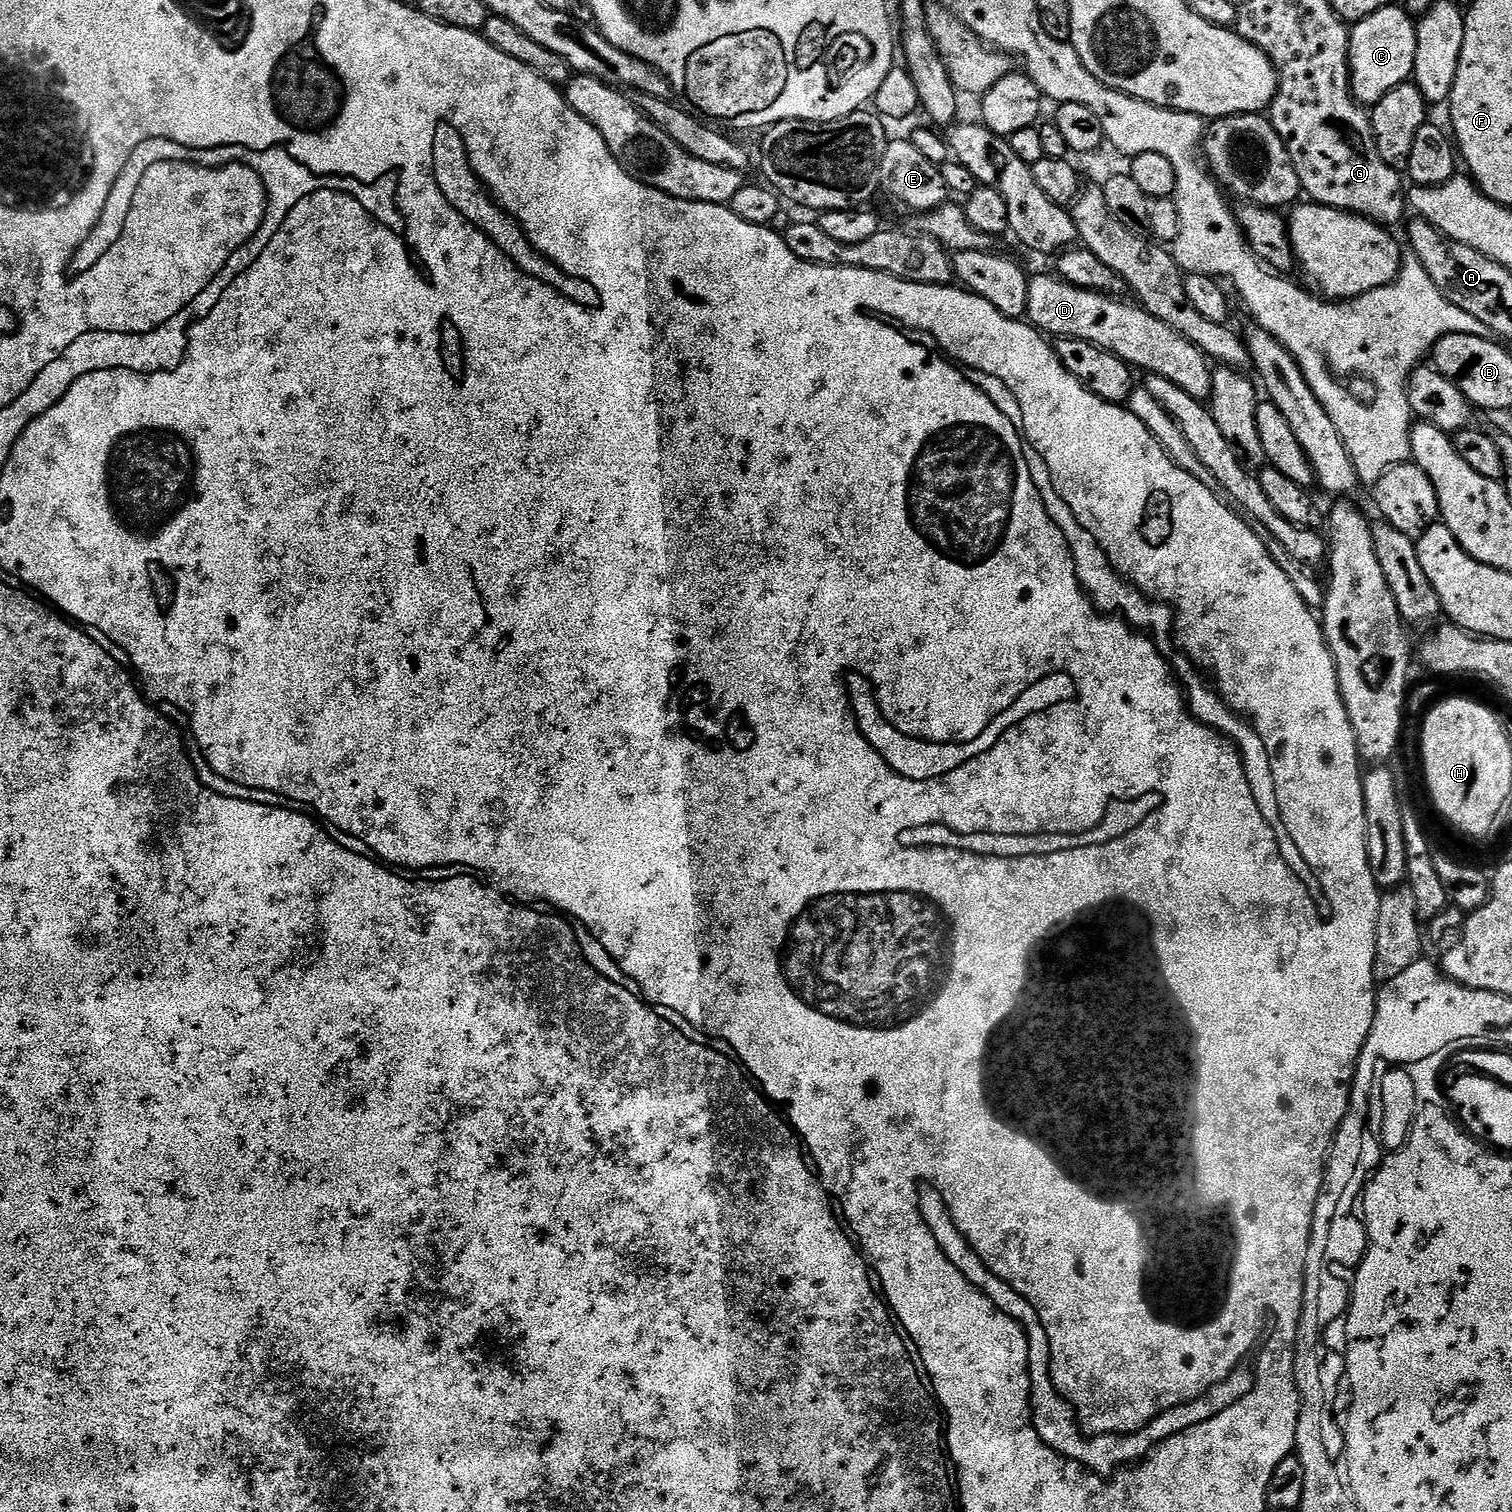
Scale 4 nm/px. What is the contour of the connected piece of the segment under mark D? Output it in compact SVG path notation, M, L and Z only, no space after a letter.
M1033 275L1030 279L1027 319L1033 328L1052 338L1069 336L1085 340L1122 358L1133 369L1145 368L1145 373L1182 386L1182 390L1194 398L1207 401L1211 397L1213 369L1210 361L1182 334L1166 326L1166 322L1158 322L1158 318L1151 316L1139 303L1127 304L1120 300L1124 298L1106 292L1091 292L1061 280L1059 275L1051 275Z

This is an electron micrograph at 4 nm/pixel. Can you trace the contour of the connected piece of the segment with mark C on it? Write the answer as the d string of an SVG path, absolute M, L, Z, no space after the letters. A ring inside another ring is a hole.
M1393 2L1382 10L1374 10L1366 18L1351 25L1348 34L1348 68L1352 71L1352 94L1365 106L1382 102L1390 90L1399 84L1407 84L1413 79L1414 58L1418 54L1418 34L1416 33L1417 21L1404 6Z

